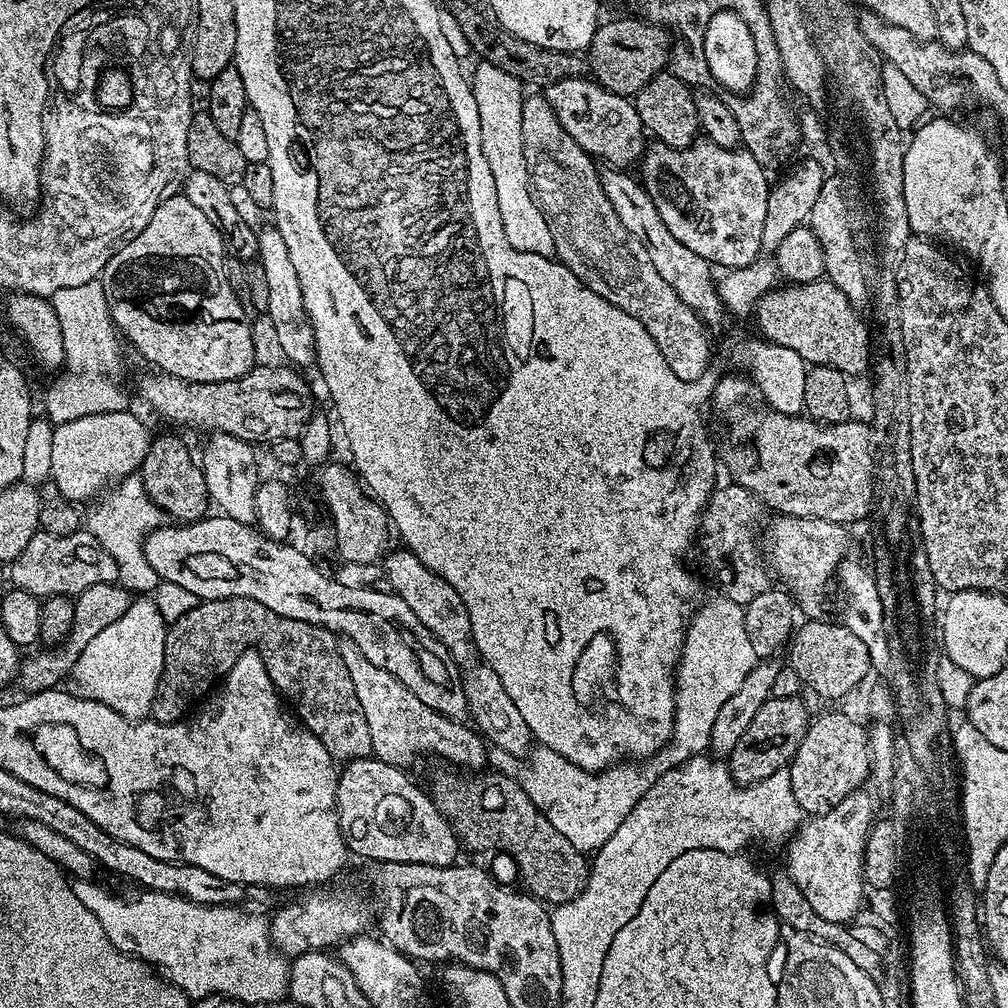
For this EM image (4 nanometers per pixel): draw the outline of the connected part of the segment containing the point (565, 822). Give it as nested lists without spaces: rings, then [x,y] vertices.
[[[700,680],[700,720],[680,720],[680,712],[674,710],[672,739],[653,755],[656,756],[653,760],[648,760],[645,764],[616,762],[597,774],[578,764],[571,764],[554,750],[536,746],[527,753],[528,781],[523,781],[523,788],[558,834],[562,834],[570,842],[572,849],[595,854],[602,845],[610,842],[614,830],[618,830],[618,826],[626,822],[630,810],[638,806],[640,799],[648,793],[662,773],[669,772],[690,757],[701,755],[709,749],[714,719],[727,701],[724,696],[716,696],[712,688],[716,688],[716,680],[712,680],[712,684],[708,684],[708,680]]]

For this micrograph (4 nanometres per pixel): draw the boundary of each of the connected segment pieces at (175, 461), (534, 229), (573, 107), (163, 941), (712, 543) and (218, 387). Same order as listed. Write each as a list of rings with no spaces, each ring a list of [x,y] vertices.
[[[153,442],[142,465],[142,479],[148,497],[160,507],[165,517],[173,516],[176,522],[195,522],[209,515],[210,501],[204,469],[197,461],[196,464],[192,461],[186,445]]]
[[[477,63],[476,73],[471,73],[470,83],[482,130],[482,150],[494,174],[494,190],[498,190],[498,208],[502,210],[502,226],[510,246],[519,252],[529,252],[551,257],[554,249],[548,219],[536,202],[528,183],[528,167],[522,142],[522,106],[526,99],[520,93],[522,82],[498,66]]]
[[[573,78],[549,83],[542,92],[545,102],[554,110],[558,122],[586,150],[589,156],[599,158],[605,165],[617,170],[628,170],[643,156],[646,147],[646,129],[638,118],[635,103],[629,97],[606,90],[591,78]]]
[[[80,878],[75,881],[76,898],[86,906],[102,922],[102,930],[106,930],[106,938],[110,940],[117,951],[124,953],[126,956],[143,960],[145,964],[153,969],[165,972],[163,975],[170,978],[171,983],[185,992],[189,998],[199,998],[201,996],[229,996],[235,1000],[241,1000],[245,1006],[252,1004],[268,1004],[271,1000],[276,1000],[279,996],[283,997],[288,991],[288,966],[289,961],[281,956],[272,946],[272,939],[268,936],[268,920],[260,917],[256,912],[243,912],[243,907],[229,906],[227,904],[195,904],[186,899],[185,896],[171,896],[161,892],[141,891],[137,900],[127,900],[124,896],[115,896],[112,892],[107,892],[100,884],[95,884],[95,879]]]
[[[728,482],[725,488],[717,487],[713,491],[708,507],[700,518],[698,548],[700,544],[704,564],[716,579],[722,596],[743,606],[770,589],[770,572],[758,543],[758,533],[766,520],[764,512],[766,505],[754,493],[740,484]]]
[[[256,366],[236,380],[213,384],[190,384],[173,376],[152,375],[156,376],[141,378],[140,396],[162,419],[188,428],[205,428],[208,434],[225,432],[253,446],[295,441],[314,414],[312,392],[292,366]]]

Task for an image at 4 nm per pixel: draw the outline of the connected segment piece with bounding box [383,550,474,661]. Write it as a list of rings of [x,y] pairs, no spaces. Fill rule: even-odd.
[[[401,550],[385,555],[384,576],[388,579],[387,587],[396,593],[410,610],[414,610],[414,618],[422,622],[424,632],[429,637],[437,636],[448,647],[448,652],[456,660],[471,661],[474,656],[472,631],[470,630],[470,614],[466,614],[466,606],[462,598],[458,598],[458,590],[430,571],[412,552]]]

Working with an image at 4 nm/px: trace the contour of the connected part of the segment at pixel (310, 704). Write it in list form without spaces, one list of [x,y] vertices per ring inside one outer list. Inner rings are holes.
[[[228,596],[225,600],[200,602],[196,608],[167,625],[164,669],[152,703],[151,719],[157,724],[183,721],[193,707],[190,696],[194,688],[207,693],[217,681],[227,676],[244,652],[255,650],[262,658],[266,674],[270,674],[277,693],[290,708],[292,703],[291,711],[300,715],[299,723],[313,732],[322,746],[326,746],[333,761],[371,757],[370,726],[366,726],[362,706],[358,706],[358,694],[354,694],[354,682],[350,682],[341,649],[336,649],[336,640],[337,637],[327,628],[282,618],[274,614],[274,610],[266,610],[262,602],[250,598]]]

